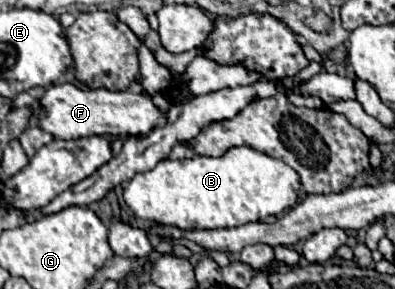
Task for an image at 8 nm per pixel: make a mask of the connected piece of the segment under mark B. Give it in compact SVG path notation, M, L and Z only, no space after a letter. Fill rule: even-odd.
M237 146L225 152L219 158L209 156L195 156L187 160L161 160L153 170L135 174L125 186L125 202L133 210L135 216L155 222L177 226L181 230L195 230L195 228L233 228L249 222L263 220L271 214L283 214L285 210L293 208L299 198L299 176L297 172L281 160L275 160L263 152L257 152L249 146Z

